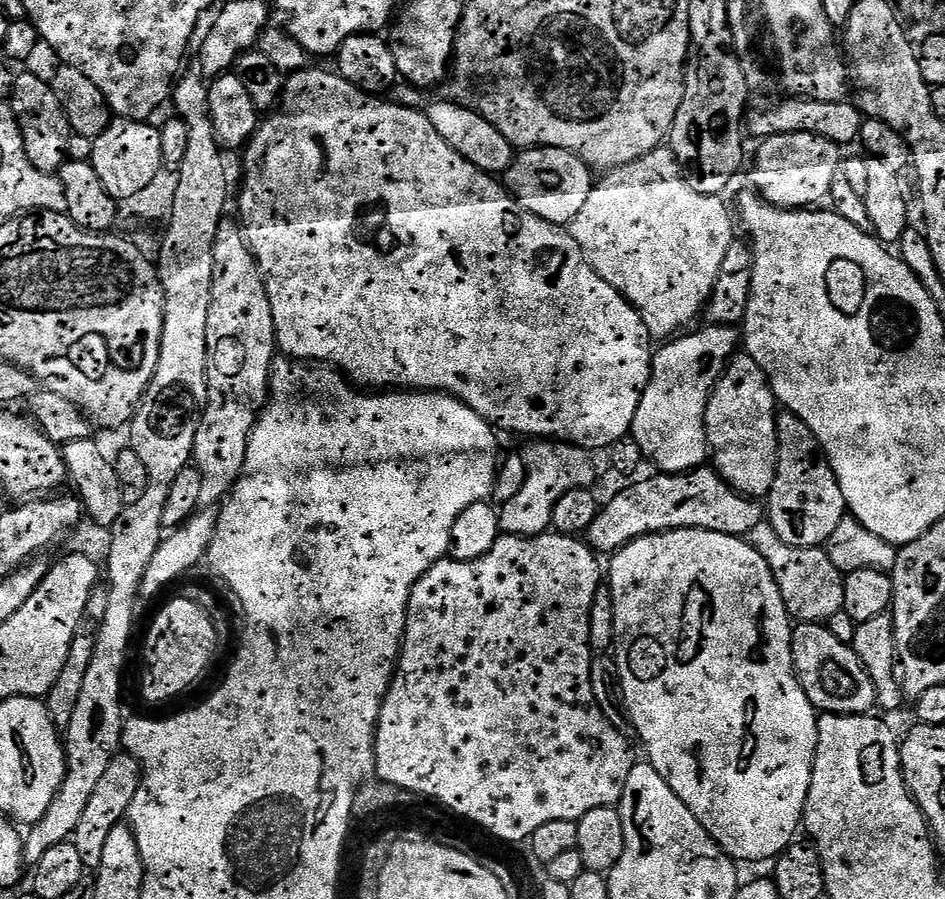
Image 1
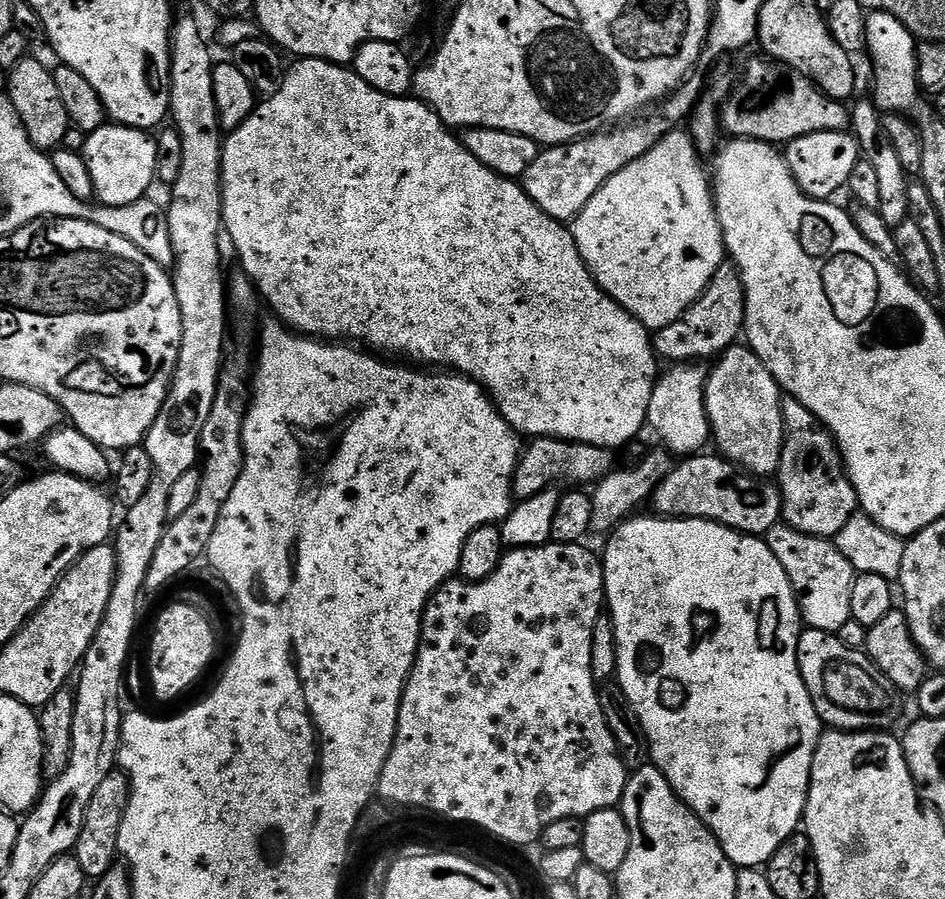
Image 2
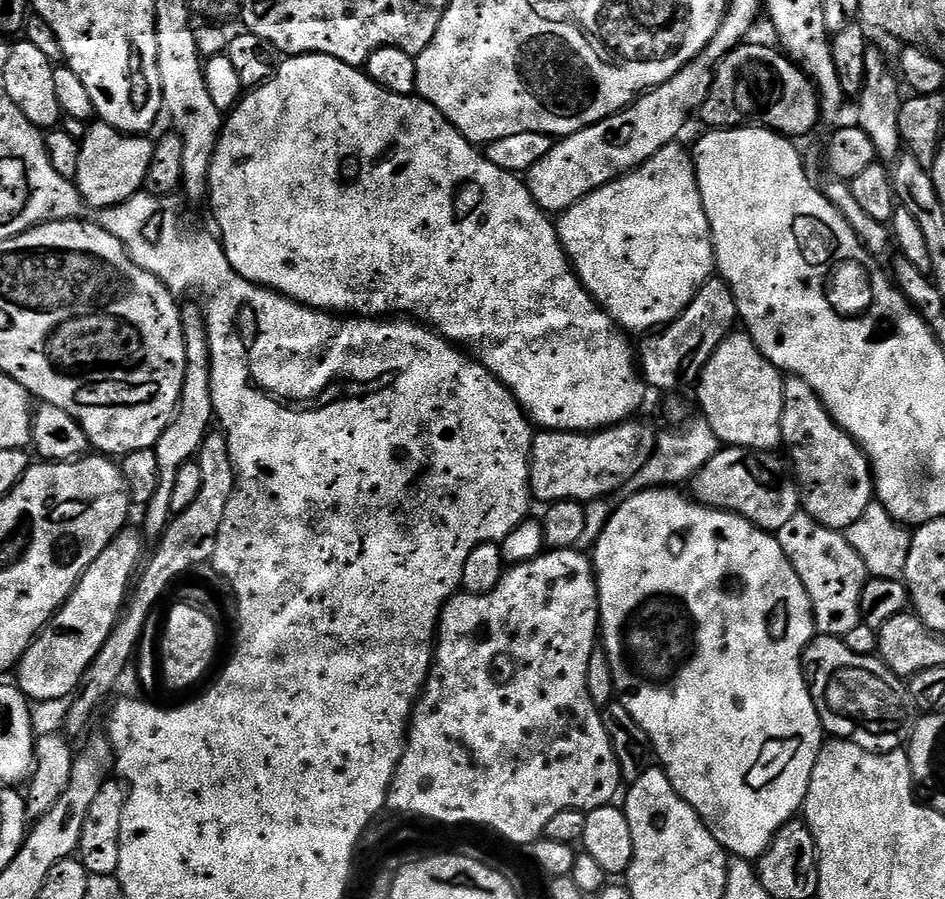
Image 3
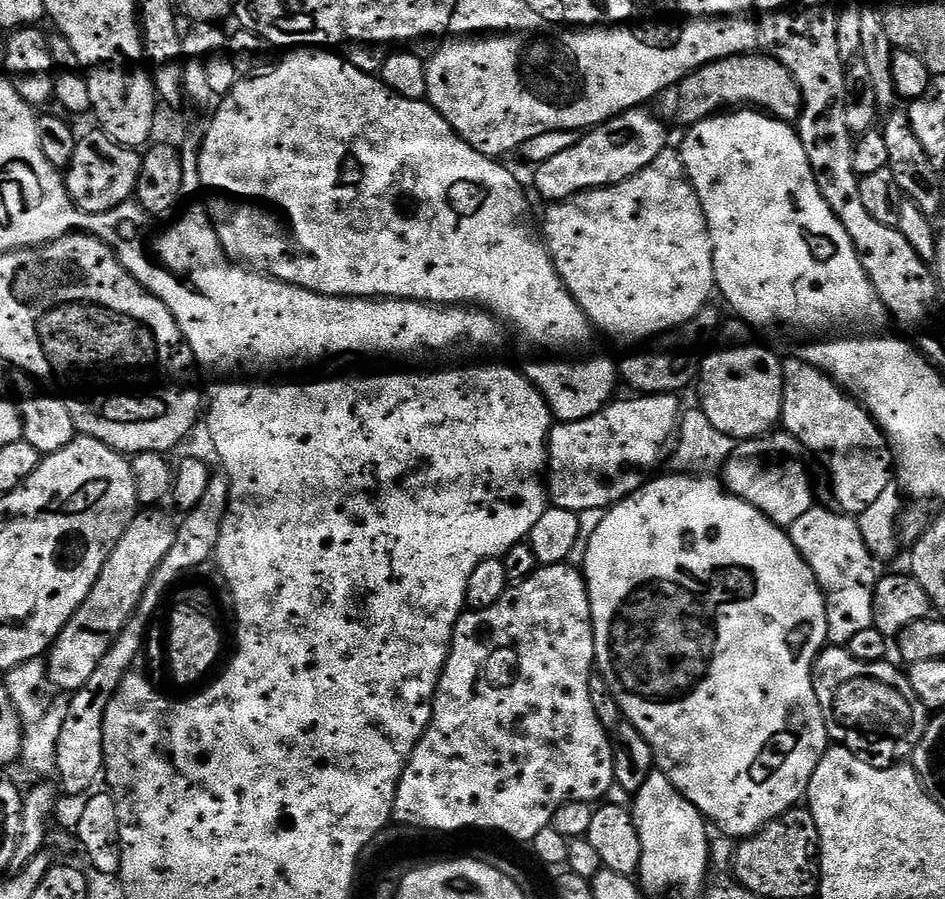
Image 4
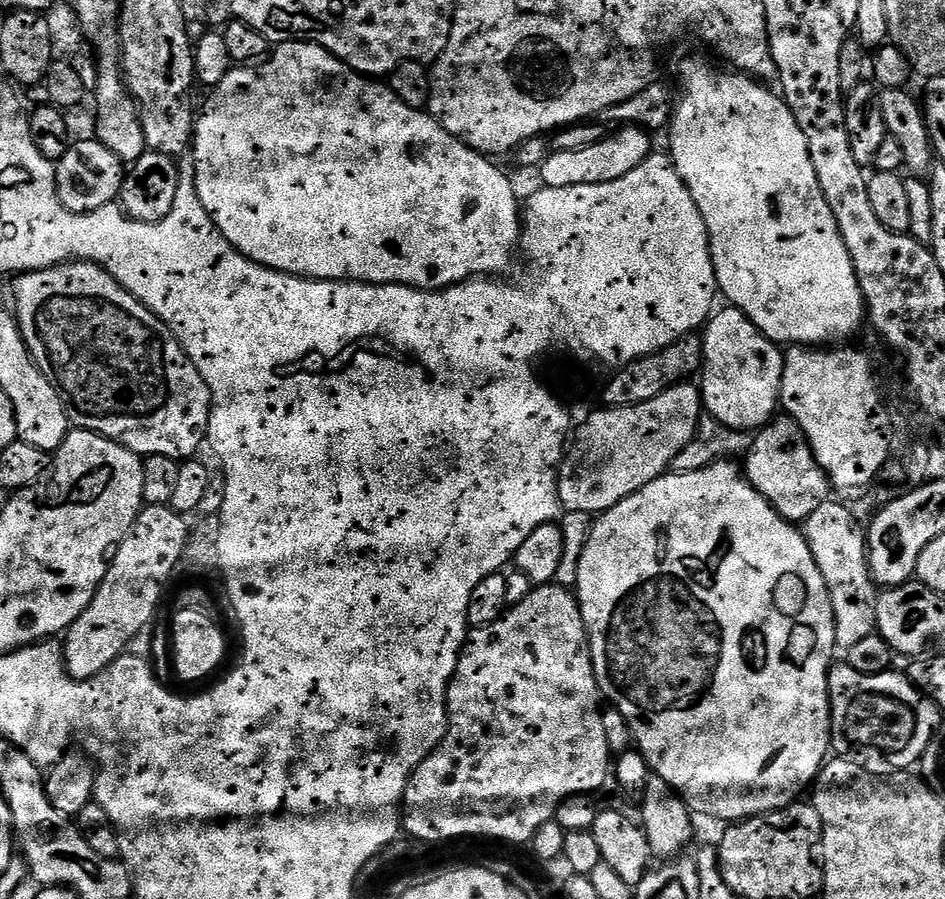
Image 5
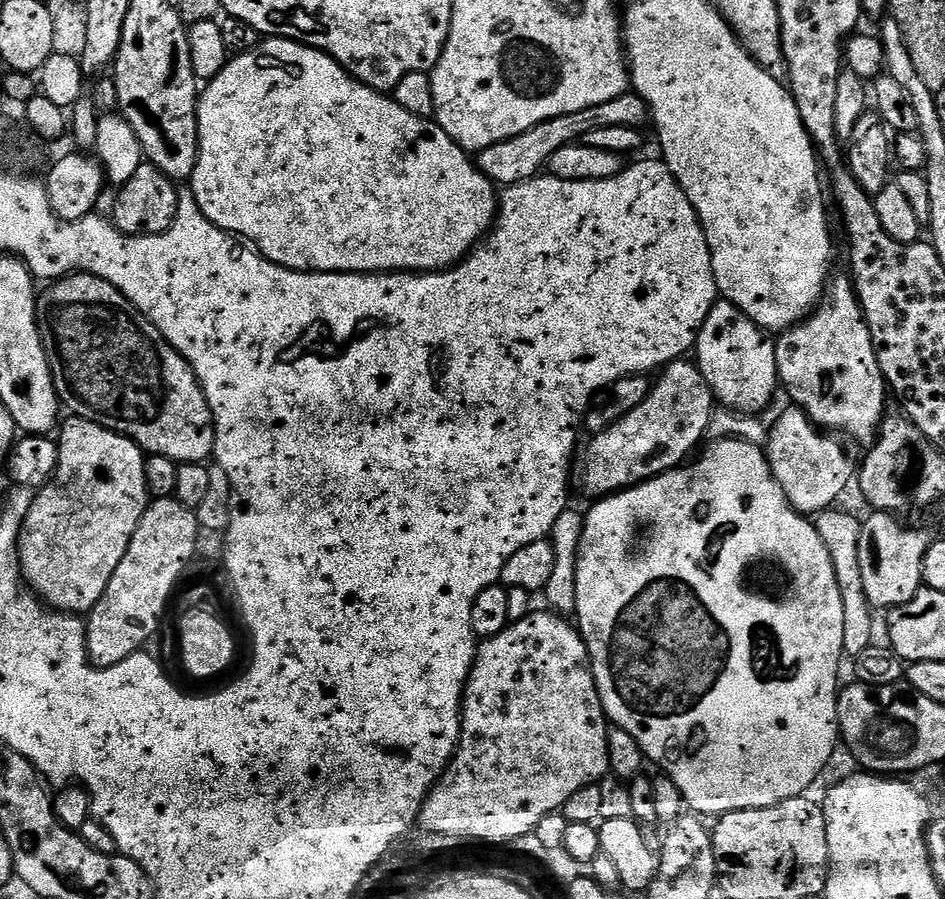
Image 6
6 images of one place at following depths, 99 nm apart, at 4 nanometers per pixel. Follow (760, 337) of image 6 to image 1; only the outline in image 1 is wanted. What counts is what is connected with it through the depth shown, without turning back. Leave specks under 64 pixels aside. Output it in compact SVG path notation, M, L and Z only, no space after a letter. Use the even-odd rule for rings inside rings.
M747 354L733 356L708 400L704 425L708 427L709 445L714 449L716 471L743 496L764 498L774 486L778 448L775 443L764 444L764 439L775 437L777 415L776 395L758 362Z

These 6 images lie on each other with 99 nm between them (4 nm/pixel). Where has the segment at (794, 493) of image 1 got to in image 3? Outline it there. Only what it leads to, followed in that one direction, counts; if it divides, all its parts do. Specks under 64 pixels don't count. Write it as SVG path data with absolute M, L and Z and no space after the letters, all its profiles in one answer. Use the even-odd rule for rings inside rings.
M788 376L784 381L780 439L783 447L788 447L786 456L790 461L791 471L802 485L803 511L827 528L847 530L854 526L854 522L858 522L858 518L862 518L862 514L874 502L872 463L869 462L868 455L857 446L855 438L846 430L842 430L842 426L838 426L838 422L828 413L818 394L814 394L814 390L810 390L810 386L806 386L806 382L802 382L802 378L797 376Z

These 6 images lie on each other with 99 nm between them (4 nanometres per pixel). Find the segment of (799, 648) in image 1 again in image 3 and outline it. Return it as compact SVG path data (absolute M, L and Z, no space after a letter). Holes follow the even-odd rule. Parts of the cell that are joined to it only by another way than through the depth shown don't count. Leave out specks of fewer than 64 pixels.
M817 635L808 644L808 648L804 652L802 661L804 666L805 677L810 678L810 687L812 689L812 701L818 710L818 718L820 719L820 727L824 729L829 737L839 738L842 740L853 740L856 744L862 745L863 748L868 748L871 752L890 752L899 749L901 746L907 745L912 738L912 731L916 729L918 719L918 709L912 701L912 695L908 689L907 683L901 677L895 676L893 672L886 667L876 656L863 656L862 654L854 654L854 650L850 650L850 646L846 646L843 639L839 636L821 636Z

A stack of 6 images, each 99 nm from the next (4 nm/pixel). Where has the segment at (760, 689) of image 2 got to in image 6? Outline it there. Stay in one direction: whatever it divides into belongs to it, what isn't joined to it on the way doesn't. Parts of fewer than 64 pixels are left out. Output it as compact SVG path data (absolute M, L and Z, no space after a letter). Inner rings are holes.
M717 439L713 448L705 454L701 460L693 459L687 466L677 466L670 472L664 472L652 480L646 480L642 484L635 484L633 488L626 488L623 492L616 492L612 496L606 496L595 501L596 504L583 517L584 528L581 530L580 546L577 550L577 604L574 613L578 631L584 637L584 644L588 647L588 658L592 666L592 676L596 680L596 689L600 695L600 701L604 707L604 714L617 728L624 728L636 739L636 745L644 753L649 761L653 760L661 768L663 775L672 780L678 786L684 803L693 813L701 817L719 818L728 812L738 810L750 810L751 808L769 808L783 800L789 800L791 796L807 793L808 787L816 780L816 775L824 768L824 763L832 756L832 747L838 744L838 725L836 722L836 701L838 699L838 687L836 688L836 675L840 672L840 656L845 655L844 639L842 638L842 600L837 588L837 578L834 574L829 555L817 536L816 525L811 519L805 518L801 513L793 511L788 506L788 500L784 497L776 479L772 477L772 471L768 465L768 457L765 449L752 445L740 439Z

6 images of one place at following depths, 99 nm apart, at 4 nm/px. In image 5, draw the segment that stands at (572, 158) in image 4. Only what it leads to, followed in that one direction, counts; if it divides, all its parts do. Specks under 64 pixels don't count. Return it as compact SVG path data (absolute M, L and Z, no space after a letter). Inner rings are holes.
M620 126L604 140L596 142L584 149L566 150L565 152L553 151L548 159L540 165L538 175L541 176L543 187L561 188L562 186L582 186L583 184L601 184L614 182L630 174L638 166L642 166L645 158L652 155L654 145L653 137L643 128Z

